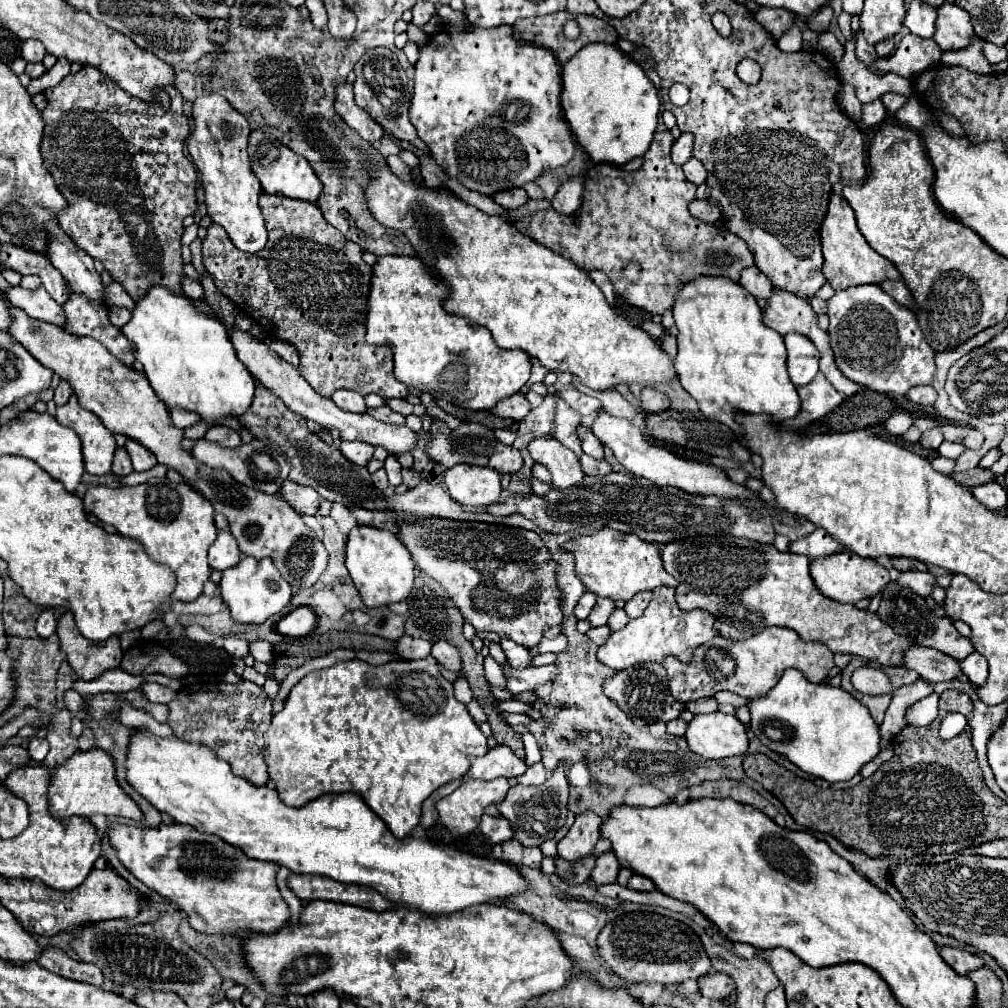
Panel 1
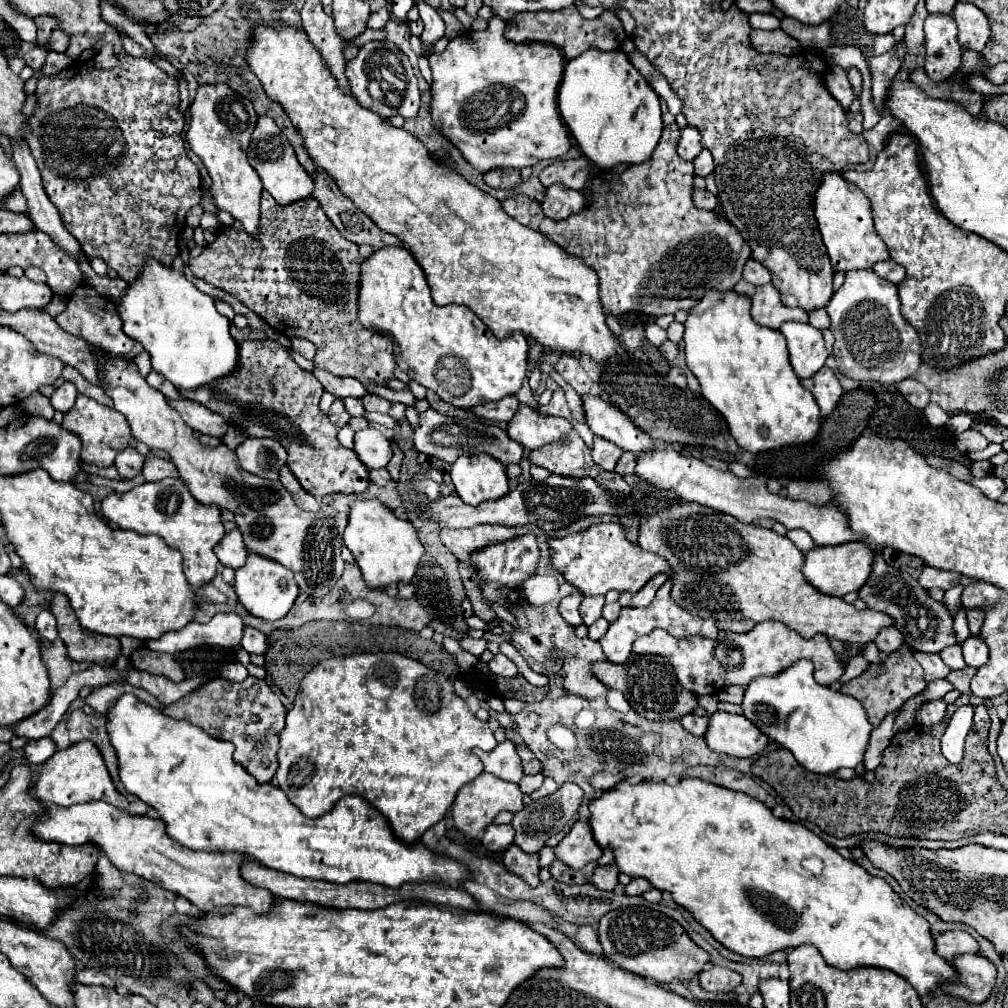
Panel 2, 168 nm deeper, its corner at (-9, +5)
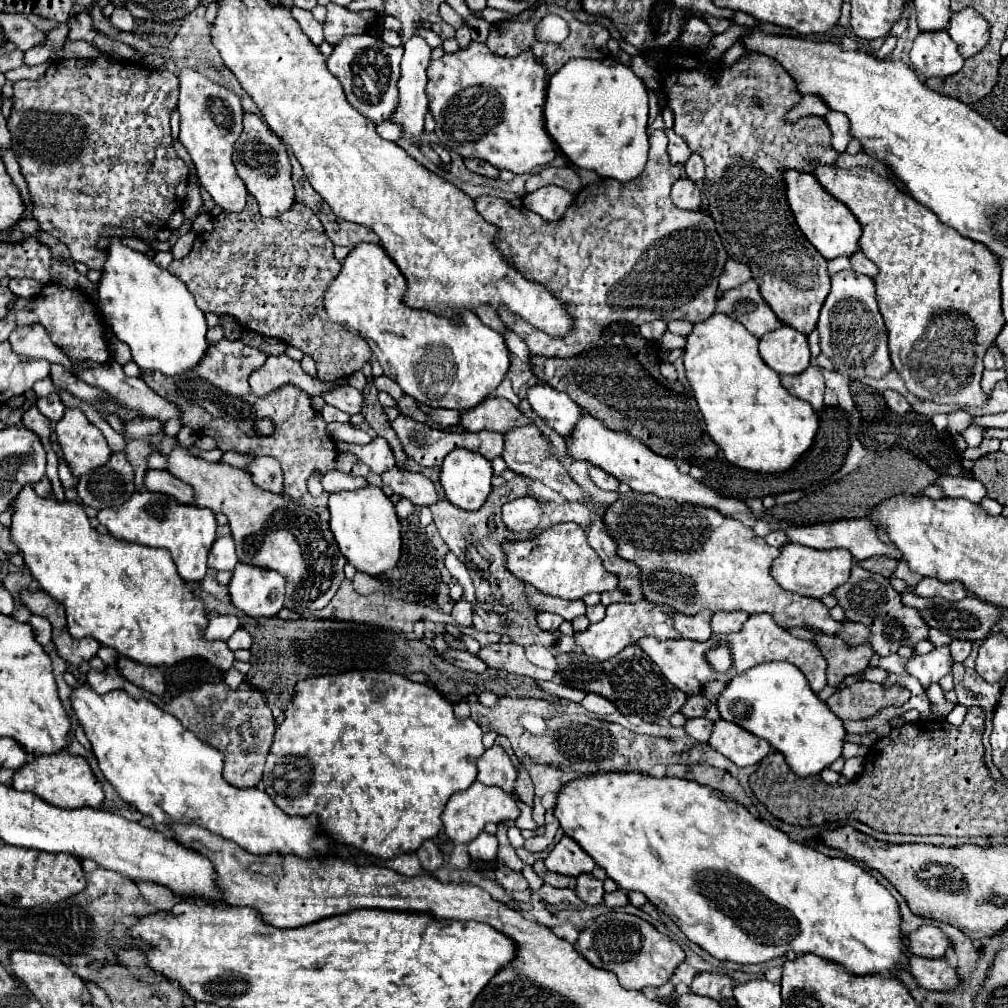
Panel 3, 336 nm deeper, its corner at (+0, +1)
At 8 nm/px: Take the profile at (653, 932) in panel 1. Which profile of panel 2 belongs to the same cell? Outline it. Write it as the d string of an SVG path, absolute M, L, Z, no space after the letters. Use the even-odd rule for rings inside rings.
M625 907L609 911L601 917L599 941L607 959L657 983L671 983L673 979L689 981L709 963L709 953L701 949L675 919L651 907Z

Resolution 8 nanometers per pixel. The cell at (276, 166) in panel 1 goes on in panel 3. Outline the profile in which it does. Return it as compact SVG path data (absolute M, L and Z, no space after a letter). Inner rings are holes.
M244 113L244 131L234 143L234 165L238 175L246 183L248 193L258 201L258 211L262 217L278 217L294 203L288 151L256 113Z

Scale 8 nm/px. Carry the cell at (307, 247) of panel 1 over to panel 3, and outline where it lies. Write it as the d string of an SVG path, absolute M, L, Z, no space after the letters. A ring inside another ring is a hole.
M250 195L246 199L246 207L240 213L222 211L218 217L212 219L212 223L212 233L202 237L196 235L192 251L182 259L174 259L168 267L172 275L184 281L188 291L196 297L196 305L204 313L232 315L242 327L254 333L260 333L264 337L276 337L290 347L302 349L306 355L314 359L318 379L322 381L348 377L352 371L362 369L362 365L372 355L368 343L352 335L338 323L330 321L330 317L324 311L324 291L330 279L334 279L340 273L340 263L332 253L334 245L326 237L320 219L310 207L294 203L286 213L266 219L258 213L258 203Z

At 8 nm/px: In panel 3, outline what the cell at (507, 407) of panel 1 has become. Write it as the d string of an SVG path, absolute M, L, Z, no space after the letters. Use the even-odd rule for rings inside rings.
M418 403L418 407L420 407L426 415L430 415L432 421L436 421L436 423L440 423L440 425L444 425L444 427L456 425L456 423L458 423L458 417L462 415L460 411L454 411L454 409L434 409L434 407L426 407L424 403Z

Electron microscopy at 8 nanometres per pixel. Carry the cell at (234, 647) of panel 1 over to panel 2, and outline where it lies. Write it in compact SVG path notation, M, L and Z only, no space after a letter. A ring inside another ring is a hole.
M217 613L209 623L189 621L179 631L163 633L159 639L147 641L147 647L163 653L177 653L199 645L217 645L239 649L243 639L243 621L235 613Z

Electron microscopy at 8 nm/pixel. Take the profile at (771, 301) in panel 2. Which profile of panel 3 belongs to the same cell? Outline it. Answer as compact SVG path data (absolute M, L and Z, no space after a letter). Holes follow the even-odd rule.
M754 279L726 291L718 299L716 313L724 313L740 321L756 337L762 337L764 333L774 331L782 325L774 311L770 311L768 303L762 299Z

